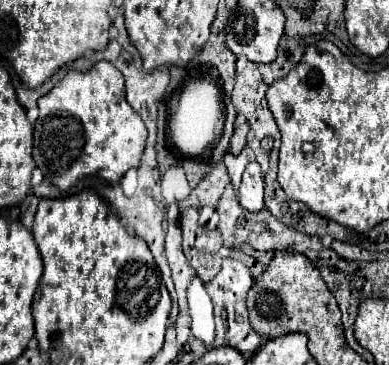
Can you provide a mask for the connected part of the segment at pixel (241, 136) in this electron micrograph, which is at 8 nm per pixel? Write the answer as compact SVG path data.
M249 124L237 126L233 132L233 138L231 138L231 154L239 154L245 148L247 138L249 138Z

